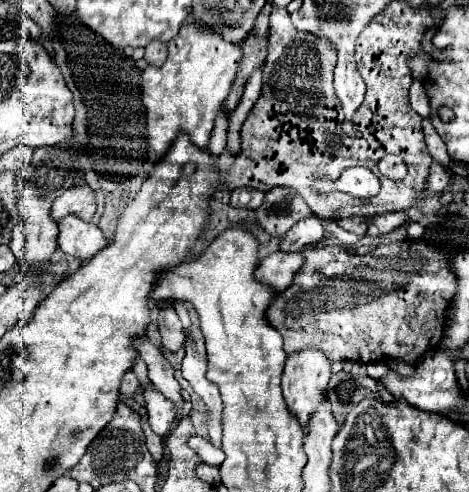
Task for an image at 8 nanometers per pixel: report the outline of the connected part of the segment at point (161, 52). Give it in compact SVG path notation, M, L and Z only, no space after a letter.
M153 40L151 44L145 46L145 60L153 66L159 66L167 60L167 44L159 42L159 40Z

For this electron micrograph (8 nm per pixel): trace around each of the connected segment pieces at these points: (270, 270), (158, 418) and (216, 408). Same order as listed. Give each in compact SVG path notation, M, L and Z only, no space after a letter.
M273 252L259 262L259 268L255 270L255 280L261 280L261 284L271 284L271 288L283 292L293 282L301 266L303 256L299 252Z
M141 384L141 392L145 396L145 408L149 414L149 424L157 436L165 436L173 424L175 408L173 402L167 400L153 384Z
M189 324L187 326L187 340L185 340L185 358L183 358L183 378L191 384L191 388L203 398L207 404L207 416L209 416L209 436L211 444L221 448L221 396L215 384L207 380L207 352L205 352L205 340L199 330L199 326Z

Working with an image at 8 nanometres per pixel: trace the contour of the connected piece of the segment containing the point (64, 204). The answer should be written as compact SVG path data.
M87 184L69 188L61 198L53 202L51 218L55 220L55 224L59 224L59 220L69 214L79 216L83 222L91 222L95 214L95 192Z

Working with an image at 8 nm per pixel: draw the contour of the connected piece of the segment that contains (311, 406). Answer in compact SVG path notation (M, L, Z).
M307 348L303 352L295 352L287 356L287 364L283 372L283 396L287 400L289 412L297 418L303 430L307 430L307 424L315 408L329 398L329 378L331 378L331 362L323 352L315 348Z

